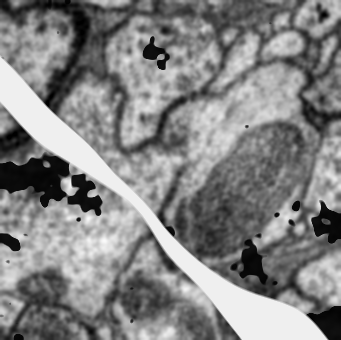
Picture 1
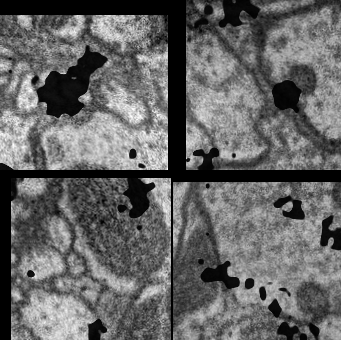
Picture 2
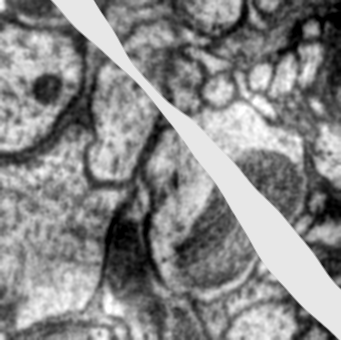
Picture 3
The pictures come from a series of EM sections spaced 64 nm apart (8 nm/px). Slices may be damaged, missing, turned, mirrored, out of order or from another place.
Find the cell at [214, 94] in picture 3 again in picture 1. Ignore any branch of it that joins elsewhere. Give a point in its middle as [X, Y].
[238, 59]

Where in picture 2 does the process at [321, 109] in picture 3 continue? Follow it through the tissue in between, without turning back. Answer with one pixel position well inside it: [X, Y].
[28, 101]

